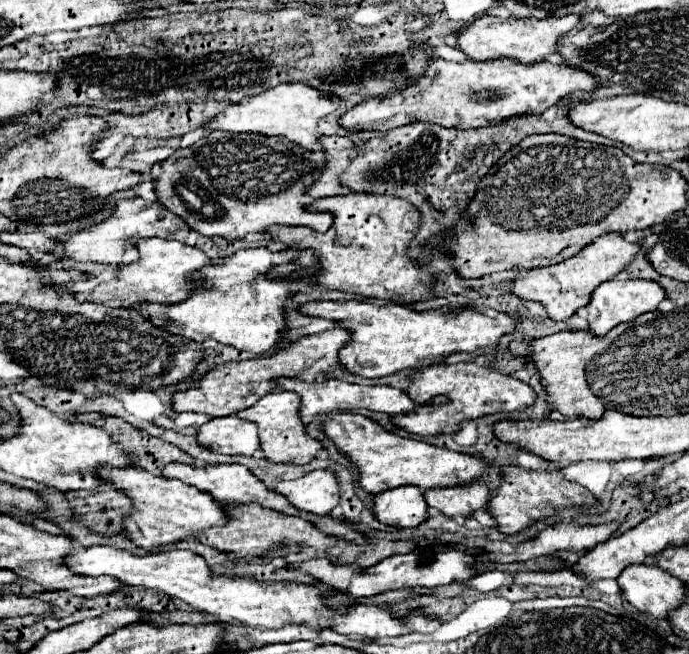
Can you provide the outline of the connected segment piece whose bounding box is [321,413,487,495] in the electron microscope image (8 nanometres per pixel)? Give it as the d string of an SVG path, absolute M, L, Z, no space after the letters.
M353 413L333 415L331 419L321 423L321 431L359 469L359 485L363 491L371 495L401 485L413 485L425 491L431 487L453 487L459 483L471 483L473 479L481 479L487 469L481 457L455 453L415 439L405 439L397 433L381 429L381 425L363 415Z

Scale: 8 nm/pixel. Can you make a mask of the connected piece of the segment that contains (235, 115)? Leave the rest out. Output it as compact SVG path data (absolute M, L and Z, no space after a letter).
M277 85L273 89L267 89L259 95L247 97L243 103L229 105L225 111L217 113L213 119L209 119L203 127L209 131L227 131L227 133L257 133L265 137L285 137L291 143L307 149L307 151L321 151L319 145L319 131L317 125L323 117L333 113L339 107L339 97L335 95L323 95L315 89L307 89L305 85Z

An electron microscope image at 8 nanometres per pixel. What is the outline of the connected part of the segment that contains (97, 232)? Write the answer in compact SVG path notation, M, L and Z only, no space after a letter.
M129 197L129 199L119 199L115 205L115 211L99 225L73 231L67 239L57 241L51 255L55 257L55 261L75 259L75 261L93 261L93 263L103 263L103 265L121 265L121 263L139 259L139 253L135 253L137 239L161 237L161 239L185 241L189 231L191 229L187 227L187 223L181 217L175 217L171 211L163 209L163 205L149 203L141 197Z

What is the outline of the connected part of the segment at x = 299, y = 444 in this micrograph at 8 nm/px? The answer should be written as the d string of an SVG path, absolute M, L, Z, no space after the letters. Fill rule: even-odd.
M271 391L265 397L261 397L255 405L251 405L249 409L239 411L237 417L257 425L261 451L265 453L267 461L305 465L317 455L317 451L321 451L321 443L311 439L305 433L305 425L301 423L297 411L299 411L299 397L295 397L295 393L291 393L291 391Z

